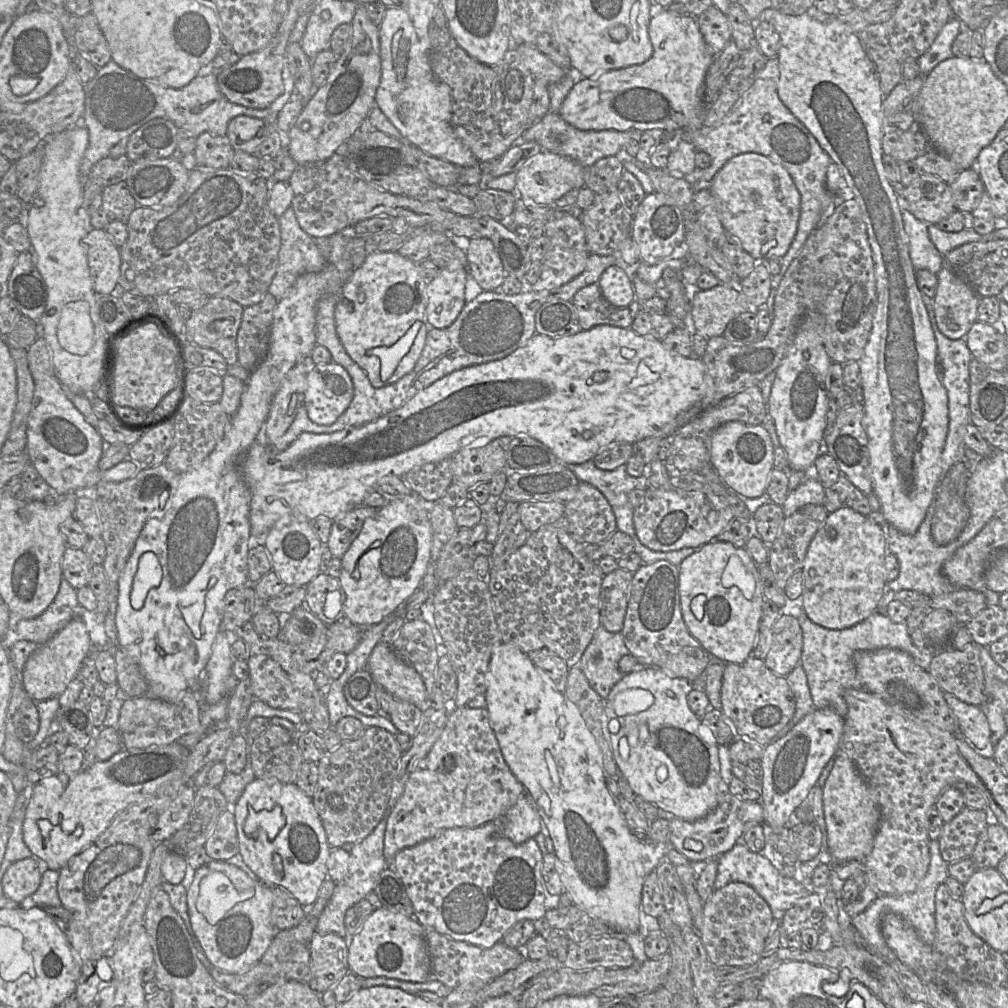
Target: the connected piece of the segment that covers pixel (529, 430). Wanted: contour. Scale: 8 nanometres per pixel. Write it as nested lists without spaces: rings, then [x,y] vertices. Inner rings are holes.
[[[597,325],[589,330],[562,337],[549,337],[535,333],[523,346],[517,348],[504,358],[471,365],[453,371],[438,379],[428,387],[417,392],[409,401],[400,408],[393,410],[378,419],[361,426],[352,426],[332,433],[303,432],[285,450],[276,451],[271,445],[262,445],[254,442],[244,455],[240,470],[251,491],[250,502],[250,532],[254,541],[261,541],[271,529],[281,529],[293,521],[312,521],[317,517],[326,516],[331,520],[339,518],[346,512],[361,506],[364,498],[375,490],[376,483],[386,476],[402,477],[411,470],[424,464],[437,462],[445,458],[452,458],[459,450],[470,444],[475,439],[487,437],[497,439],[502,436],[514,437],[517,434],[526,434],[544,444],[557,458],[558,462],[566,465],[581,464],[592,461],[594,456],[605,447],[617,443],[634,444],[639,440],[653,436],[673,436],[677,430],[676,418],[681,413],[698,403],[710,387],[711,377],[701,359],[685,358],[676,353],[669,352],[661,340],[644,337],[635,333],[631,328],[622,328],[610,325]],[[627,347],[633,351],[633,357],[626,359],[621,356],[620,349]],[[598,371],[606,371],[607,378],[602,382],[594,382],[593,375]],[[591,431],[592,436],[584,439],[582,434]]]

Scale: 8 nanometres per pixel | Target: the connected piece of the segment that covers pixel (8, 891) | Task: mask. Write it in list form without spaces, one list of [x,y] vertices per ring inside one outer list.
[[[35,857],[14,862],[1,880],[4,895],[17,905],[21,904],[38,889],[43,869],[44,866]]]

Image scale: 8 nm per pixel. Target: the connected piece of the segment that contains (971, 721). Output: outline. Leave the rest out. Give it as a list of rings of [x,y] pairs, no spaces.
[[[944,692],[944,698],[958,720],[960,735],[982,755],[994,757],[990,726],[981,708],[967,704],[949,692]]]

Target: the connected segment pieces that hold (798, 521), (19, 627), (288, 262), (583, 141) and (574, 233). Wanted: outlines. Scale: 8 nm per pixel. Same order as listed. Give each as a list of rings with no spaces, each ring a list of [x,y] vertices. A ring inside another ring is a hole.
[[[806,504],[793,514],[785,516],[777,538],[772,544],[768,545],[768,565],[779,588],[784,590],[792,574],[796,570],[802,569],[810,542],[817,530],[823,525],[827,515],[828,512],[823,505]]]
[[[63,577],[56,597],[41,615],[15,621],[18,640],[43,645],[72,619],[82,618],[85,608],[78,602],[76,592]]]
[[[289,207],[278,217],[281,247],[276,273],[268,288],[268,293],[278,301],[291,289],[303,273],[319,272],[327,264],[314,238],[299,225],[293,207]]]
[[[548,112],[540,121],[522,134],[519,143],[534,141],[542,147],[542,151],[565,156],[586,168],[604,157],[621,156],[622,158],[625,145],[630,140],[639,142],[642,134],[642,131],[579,130],[565,122],[558,112]]]
[[[555,212],[552,220],[544,223],[544,235],[549,239],[549,248],[542,259],[542,271],[538,280],[526,289],[542,291],[556,289],[580,275],[589,256],[585,230],[578,218],[567,212]]]

